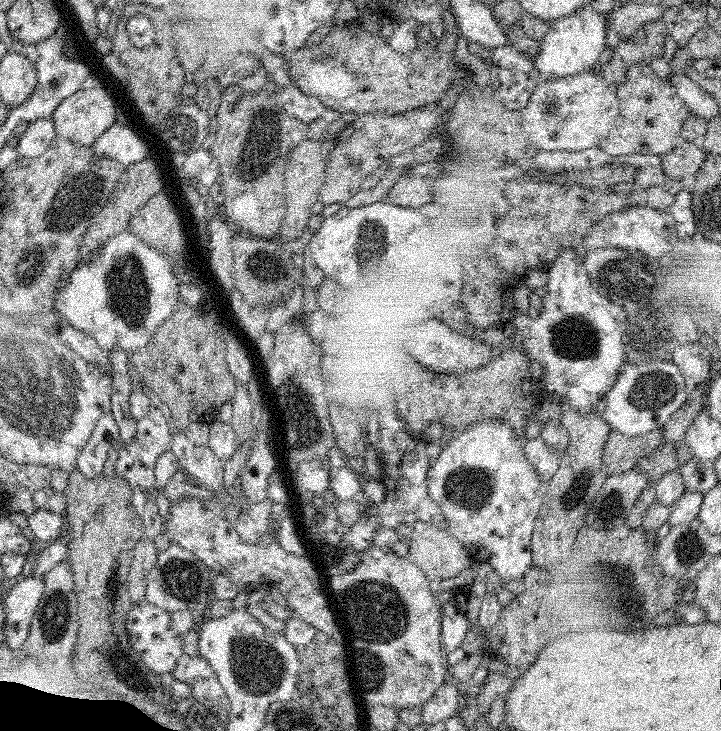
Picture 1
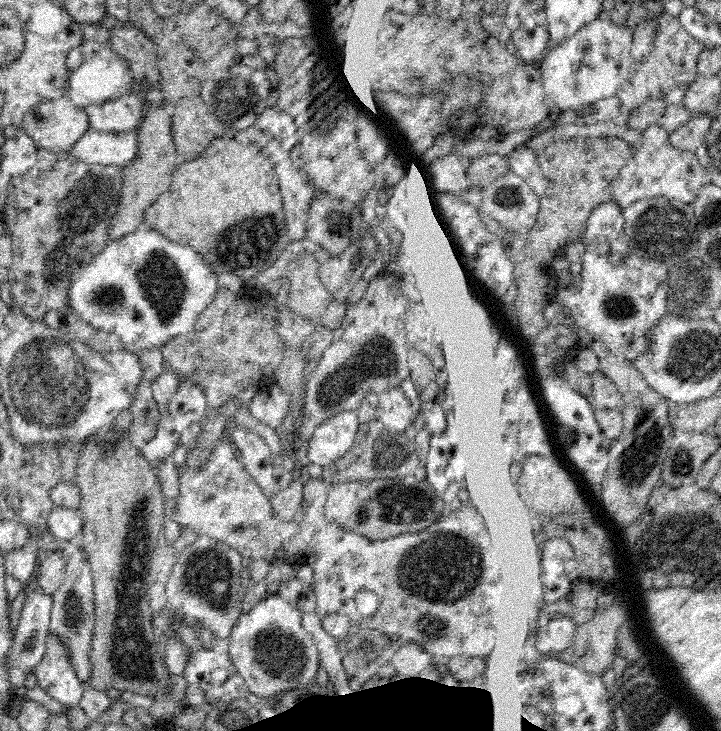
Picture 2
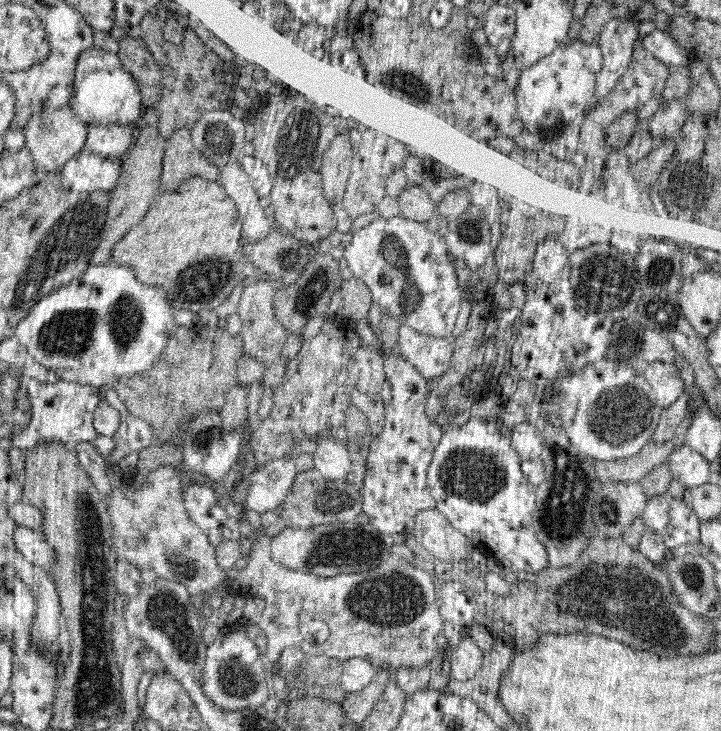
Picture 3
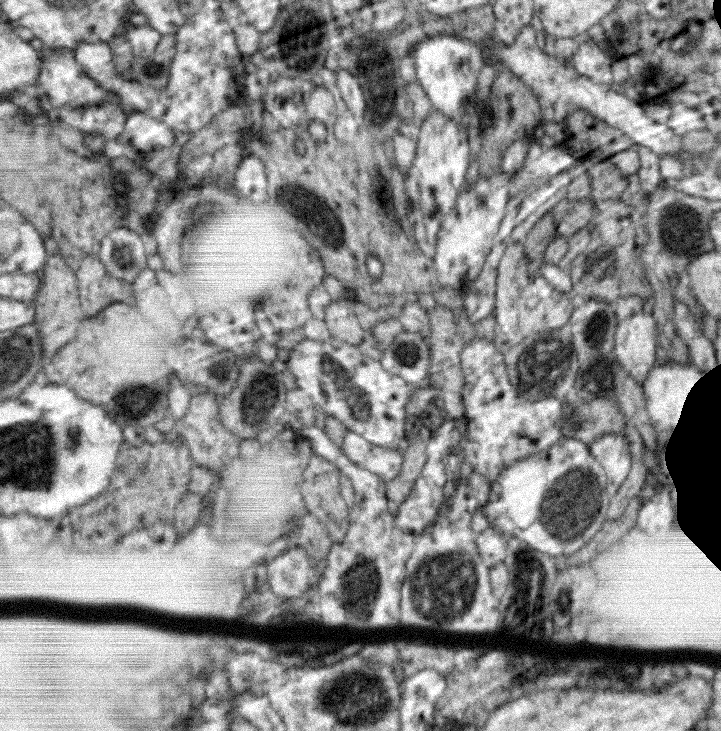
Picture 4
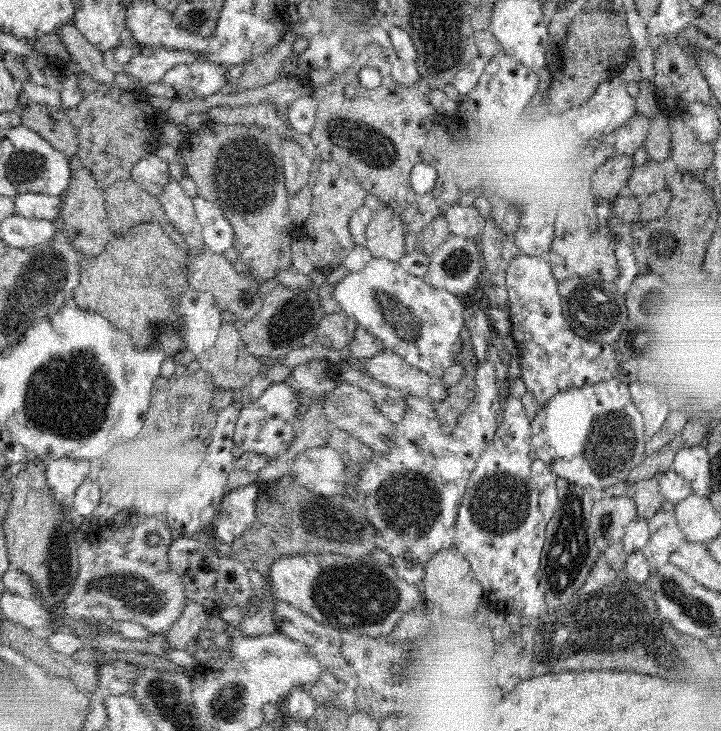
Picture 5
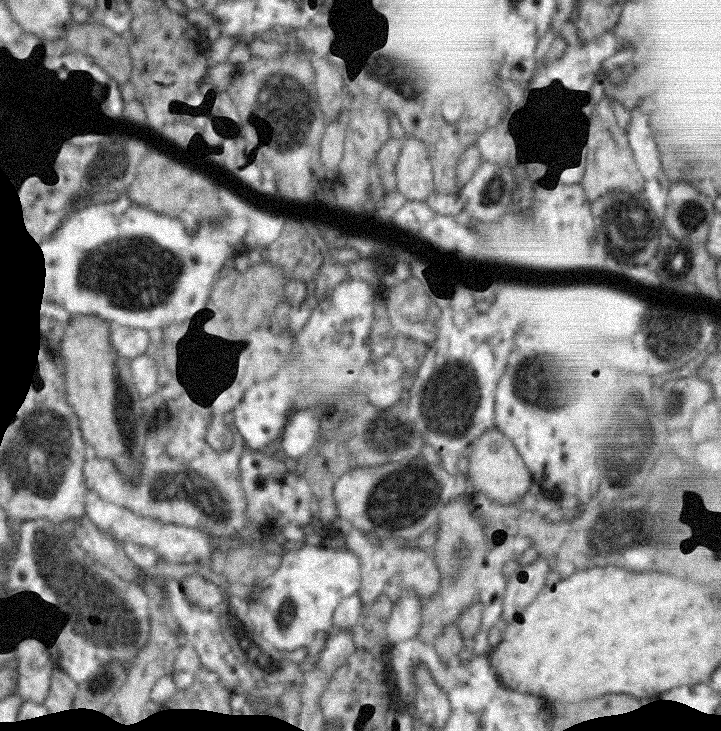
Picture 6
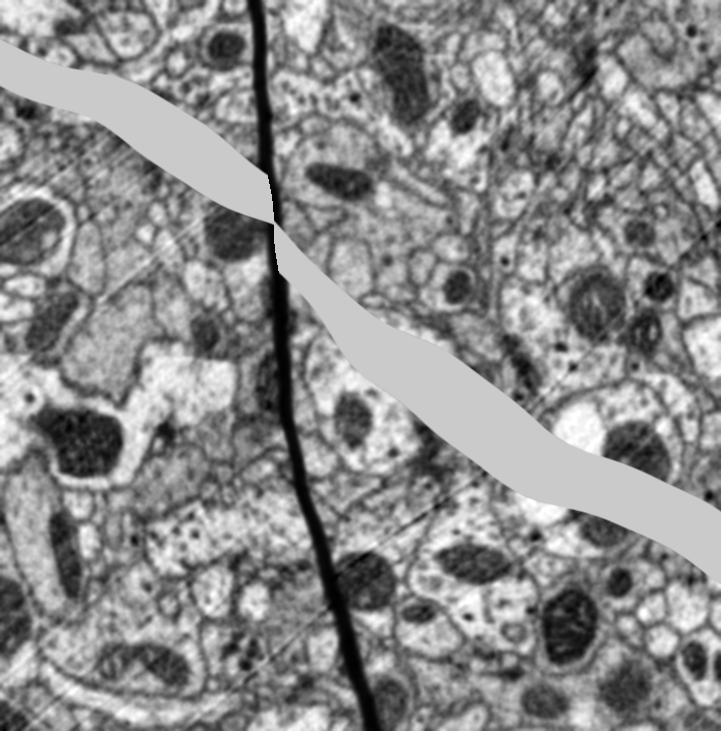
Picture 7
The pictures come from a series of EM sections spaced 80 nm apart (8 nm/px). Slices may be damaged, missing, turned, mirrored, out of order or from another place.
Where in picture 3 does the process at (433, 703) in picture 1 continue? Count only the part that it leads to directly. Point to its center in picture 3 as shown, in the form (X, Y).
(466, 660)

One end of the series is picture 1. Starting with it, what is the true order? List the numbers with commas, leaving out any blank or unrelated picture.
1, 2, 3, 4, 5, 6, 7

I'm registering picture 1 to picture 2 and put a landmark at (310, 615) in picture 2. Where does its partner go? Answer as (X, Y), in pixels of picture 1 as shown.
(282, 627)

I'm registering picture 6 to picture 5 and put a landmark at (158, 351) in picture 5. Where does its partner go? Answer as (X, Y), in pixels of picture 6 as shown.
(217, 239)

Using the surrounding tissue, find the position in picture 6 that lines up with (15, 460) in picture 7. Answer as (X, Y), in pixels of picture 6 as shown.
(76, 296)

